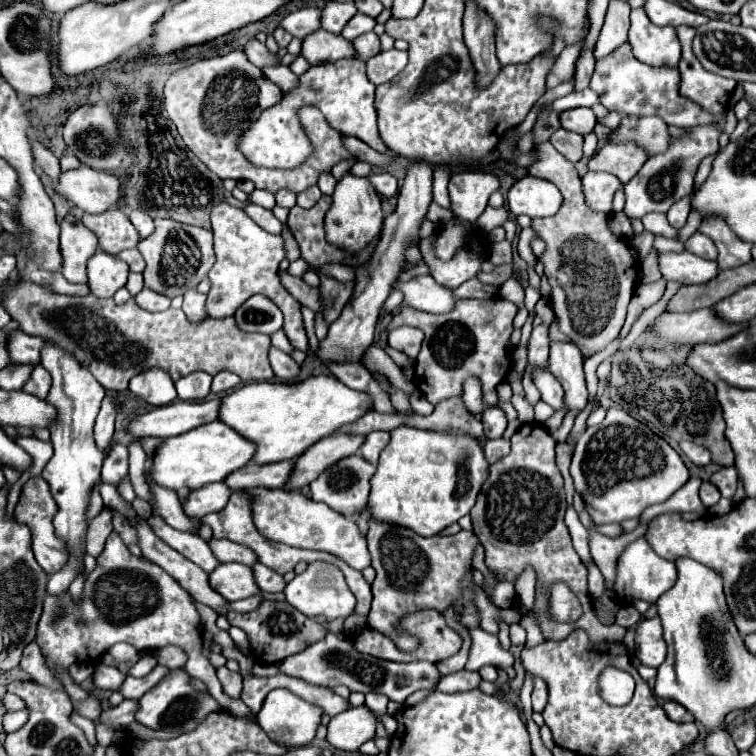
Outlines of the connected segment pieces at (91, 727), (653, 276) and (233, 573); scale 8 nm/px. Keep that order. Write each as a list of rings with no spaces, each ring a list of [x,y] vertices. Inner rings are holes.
[[[72,714],[72,722],[74,722],[76,726],[83,729],[88,742],[90,742],[90,744],[93,747],[95,747],[95,745],[97,744],[97,740],[96,740],[96,734],[95,734],[95,725],[93,721],[83,718],[78,714]]]
[[[650,250],[650,254],[640,262],[640,282],[656,282],[658,278],[662,278],[660,274],[660,268],[656,264],[656,256],[658,256],[658,250]]]
[[[240,562],[220,564],[214,572],[210,572],[210,586],[226,600],[242,600],[262,594],[252,578],[252,566]]]

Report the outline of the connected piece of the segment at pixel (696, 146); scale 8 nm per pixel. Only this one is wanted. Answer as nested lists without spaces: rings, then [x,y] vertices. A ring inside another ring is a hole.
[[[718,124],[708,126],[694,126],[684,130],[680,138],[670,138],[670,146],[666,152],[654,154],[646,160],[646,164],[640,168],[640,172],[624,186],[626,194],[626,206],[624,212],[630,218],[642,218],[648,212],[668,212],[668,208],[678,202],[680,198],[692,194],[694,190],[694,176],[698,170],[698,164],[720,150],[718,138],[720,138]]]

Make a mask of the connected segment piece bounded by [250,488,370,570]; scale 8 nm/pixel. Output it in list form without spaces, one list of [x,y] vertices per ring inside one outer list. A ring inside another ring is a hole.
[[[254,488],[250,492],[254,496],[252,502],[254,524],[262,536],[296,548],[332,552],[338,558],[346,560],[356,570],[364,570],[370,566],[366,536],[360,534],[352,518],[344,518],[330,506],[314,502],[312,498],[300,492],[284,492],[284,490],[268,490],[268,488]]]

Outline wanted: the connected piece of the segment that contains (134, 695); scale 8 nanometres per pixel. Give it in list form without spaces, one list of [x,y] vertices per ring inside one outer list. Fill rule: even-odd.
[[[156,666],[148,676],[144,678],[132,678],[128,676],[124,680],[124,686],[120,686],[120,694],[124,698],[130,698],[130,700],[138,700],[142,694],[146,694],[150,688],[154,688],[164,676],[168,674],[168,668],[166,666]]]

